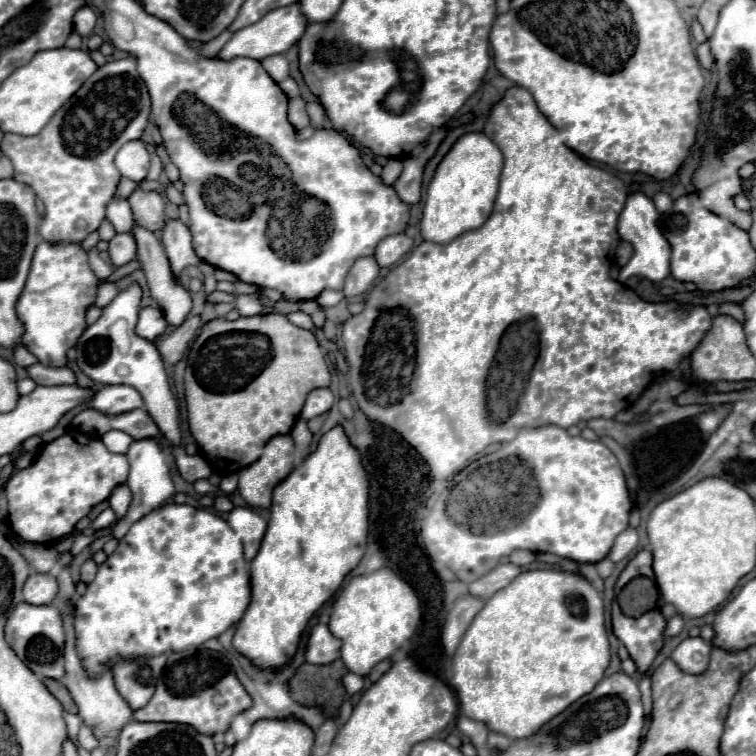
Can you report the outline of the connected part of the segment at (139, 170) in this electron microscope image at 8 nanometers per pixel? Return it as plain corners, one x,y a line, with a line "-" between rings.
141,140
127,142
115,156
115,166
121,172
121,176
135,180
135,182
145,180
147,170
149,170
149,162
151,162
151,156
145,150

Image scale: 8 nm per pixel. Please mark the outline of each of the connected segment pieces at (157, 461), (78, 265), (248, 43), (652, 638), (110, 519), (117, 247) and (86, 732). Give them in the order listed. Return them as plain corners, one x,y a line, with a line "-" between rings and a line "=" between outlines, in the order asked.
135,440
131,444
129,452
127,452
127,460
129,460
129,466
131,466
127,486
133,492
133,502
131,502
129,512
115,524
115,528
111,532
117,540
121,540
129,532
133,522
141,520
143,516
147,516
149,512
153,512
155,508
165,504
165,500
169,500
175,494
175,488
173,488
173,482
171,482
171,470
169,470
165,448
163,448
161,442
157,442
157,440
=
41,242
37,246
25,288
17,300
15,310
25,328
21,344
39,360
39,364
51,368
67,366
67,350
87,328
85,312
95,302
97,286
99,280
91,272
87,252
81,248
81,244
=
291,4
291,6
283,6
283,8
277,8
277,10
271,10
259,22
237,30
233,34
233,38
219,50
217,58
221,58
221,60
233,60
237,56
247,56
247,58
263,60
267,56
285,54
293,44
299,42
301,34
305,32
305,26
307,26
307,22
305,22
305,16
299,10
299,4
=
613,612
613,632
627,646
639,672
645,672
663,646
665,618
661,612
649,612
639,618
629,618
623,612
=
107,508
107,510
103,510
95,520
93,520
93,528
95,530
101,530
101,528
109,528
109,526
113,526
117,522
117,516
115,516
115,512
111,510
111,508
=
131,232
117,234
109,242
109,256
111,256
115,266
123,266
123,264
135,260
135,256
137,256
137,242
135,242
133,234
=
83,726
83,728
81,728
81,734
79,734
79,742
81,742
81,748
95,748
95,746
99,746
97,738
93,736
91,728
87,728
87,726

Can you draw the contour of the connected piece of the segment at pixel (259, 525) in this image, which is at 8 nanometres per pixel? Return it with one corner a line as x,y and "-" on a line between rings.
233,508
229,512
227,518
229,526
235,530
235,534
241,538
243,542
243,550
245,550
245,560
253,560
255,554
259,552
263,534
267,530
267,520
263,516
259,516
255,510
251,508

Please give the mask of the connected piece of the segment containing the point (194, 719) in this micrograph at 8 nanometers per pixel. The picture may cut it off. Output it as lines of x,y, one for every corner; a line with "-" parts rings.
183,650
167,658
167,666
157,680
157,690
149,704
135,710
139,722
179,722
189,724
201,734
217,734
229,728
235,714
251,708
251,696
241,686
231,668
223,662
219,652
211,650

